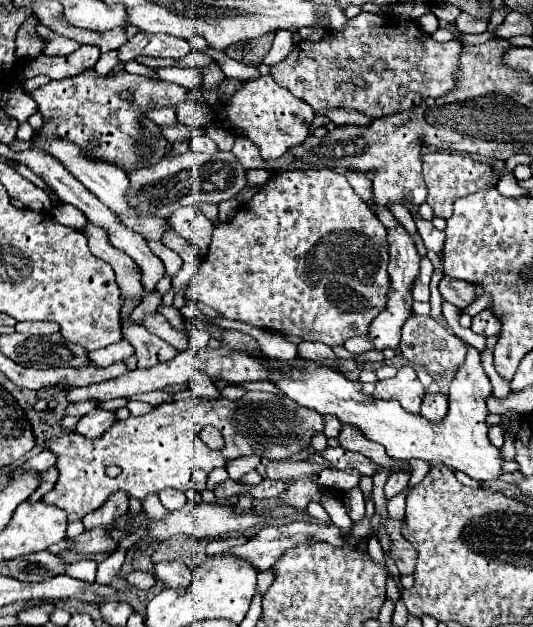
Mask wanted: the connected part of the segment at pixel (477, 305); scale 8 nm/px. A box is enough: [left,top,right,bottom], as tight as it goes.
[462,294,491,317]

